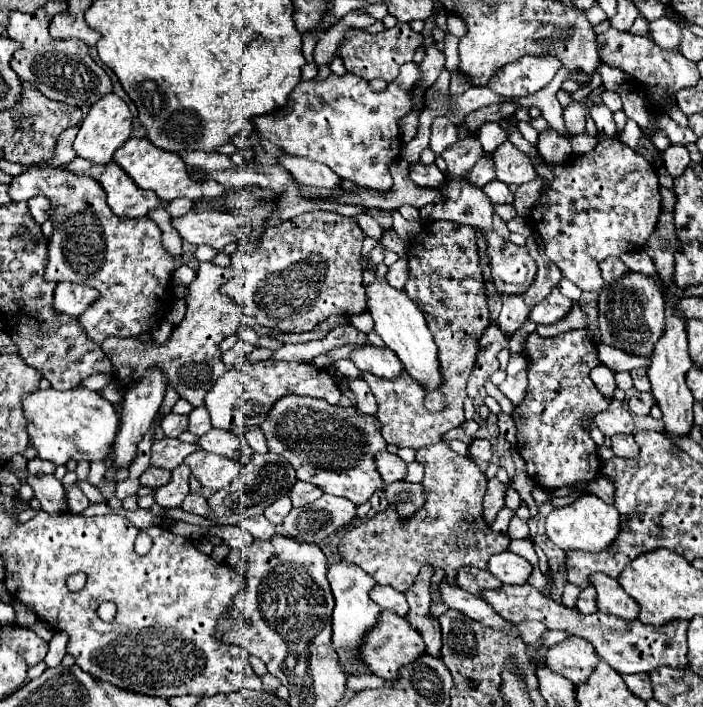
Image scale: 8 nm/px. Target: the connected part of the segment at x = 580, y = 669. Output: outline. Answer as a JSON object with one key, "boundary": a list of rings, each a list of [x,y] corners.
{"boundary":[[[567,637],[547,651],[547,667],[575,685],[587,681],[597,665],[597,651],[583,637]]]}

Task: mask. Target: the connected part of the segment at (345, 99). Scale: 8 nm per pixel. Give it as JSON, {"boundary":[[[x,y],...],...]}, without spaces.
{"boundary":[[[407,63],[401,67],[399,77],[393,83],[389,83],[385,91],[373,91],[365,79],[359,79],[351,73],[347,73],[345,77],[329,75],[329,79],[323,83],[301,81],[297,89],[293,89],[293,93],[289,95],[289,105],[273,113],[253,117],[253,125],[261,139],[269,139],[283,153],[299,155],[323,163],[329,169],[333,169],[341,179],[349,179],[357,187],[387,193],[393,187],[389,163],[399,157],[399,121],[411,111],[409,93],[419,79],[421,79],[419,67],[415,63]]]}

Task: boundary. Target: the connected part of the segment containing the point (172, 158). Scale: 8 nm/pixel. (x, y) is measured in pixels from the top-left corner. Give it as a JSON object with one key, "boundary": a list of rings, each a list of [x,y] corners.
{"boundary":[[[129,139],[129,141],[125,141],[125,145],[121,149],[117,149],[117,153],[113,155],[113,161],[125,169],[125,173],[135,181],[137,187],[155,191],[157,197],[163,199],[163,201],[173,201],[177,197],[201,199],[205,195],[213,195],[213,197],[221,195],[215,189],[205,193],[203,185],[199,185],[199,183],[189,179],[187,167],[185,167],[185,163],[183,163],[183,159],[179,155],[155,147],[149,139]]]}

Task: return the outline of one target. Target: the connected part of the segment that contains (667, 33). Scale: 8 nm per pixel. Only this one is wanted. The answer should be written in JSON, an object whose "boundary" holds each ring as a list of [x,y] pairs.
{"boundary":[[[659,17],[655,21],[649,21],[649,37],[663,49],[677,49],[681,41],[681,29],[675,21]]]}

